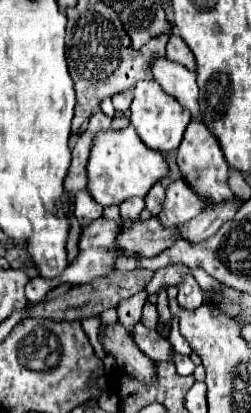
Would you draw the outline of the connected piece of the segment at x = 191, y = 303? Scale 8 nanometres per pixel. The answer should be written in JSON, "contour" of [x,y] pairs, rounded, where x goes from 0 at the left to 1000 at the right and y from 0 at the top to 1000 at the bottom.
{"contour":[[[741,671],[717,690],[709,690],[709,738],[741,753],[781,753],[813,729],[813,705],[797,700],[797,690],[781,685],[773,671]]]}

